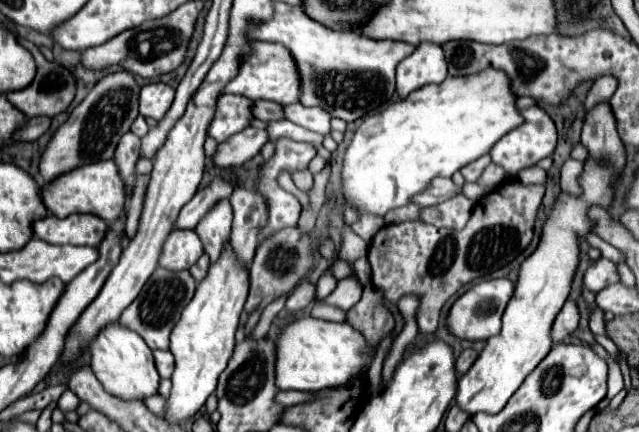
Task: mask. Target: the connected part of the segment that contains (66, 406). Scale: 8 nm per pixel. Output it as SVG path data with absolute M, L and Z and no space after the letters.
M66 391L66 393L58 399L58 407L60 407L64 413L68 413L68 411L76 411L78 405L80 405L80 399L78 399L72 391Z

